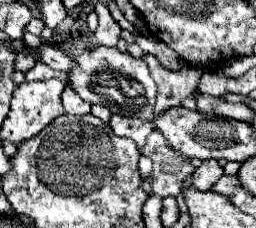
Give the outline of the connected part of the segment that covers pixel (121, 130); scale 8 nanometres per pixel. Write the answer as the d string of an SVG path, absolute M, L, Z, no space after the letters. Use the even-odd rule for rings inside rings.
M112 115L110 127L118 137L130 137L138 149L146 145L148 135L154 131L152 121L140 117L124 117L124 115Z

